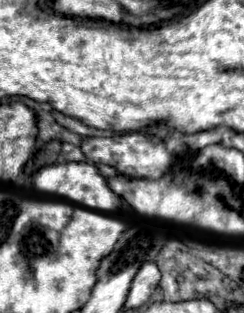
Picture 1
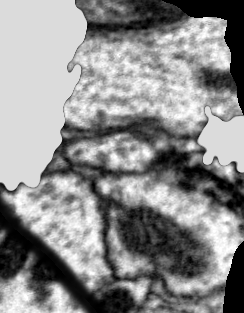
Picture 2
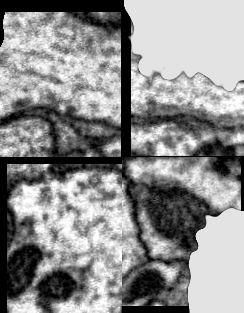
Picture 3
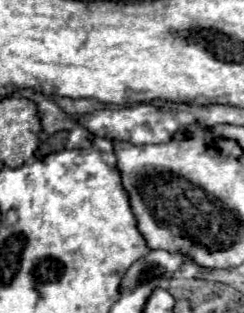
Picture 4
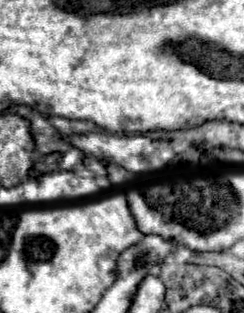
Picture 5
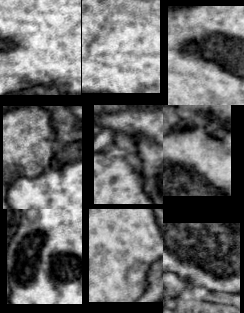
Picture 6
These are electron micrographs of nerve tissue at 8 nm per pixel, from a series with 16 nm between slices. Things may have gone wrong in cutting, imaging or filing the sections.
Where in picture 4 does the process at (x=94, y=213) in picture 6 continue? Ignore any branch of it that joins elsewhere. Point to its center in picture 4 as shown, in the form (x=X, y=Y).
(x=68, y=234)

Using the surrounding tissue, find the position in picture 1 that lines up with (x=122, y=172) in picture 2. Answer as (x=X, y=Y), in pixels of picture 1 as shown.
(x=135, y=175)

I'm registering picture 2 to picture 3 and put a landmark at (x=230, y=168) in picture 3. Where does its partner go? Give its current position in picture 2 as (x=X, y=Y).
(x=198, y=182)

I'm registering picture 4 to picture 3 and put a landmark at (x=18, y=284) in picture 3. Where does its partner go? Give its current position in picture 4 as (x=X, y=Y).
(x=10, y=270)

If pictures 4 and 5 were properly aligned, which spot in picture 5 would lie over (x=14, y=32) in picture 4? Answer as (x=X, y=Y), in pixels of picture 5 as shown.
(x=10, y=45)

